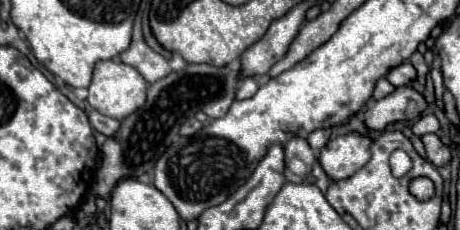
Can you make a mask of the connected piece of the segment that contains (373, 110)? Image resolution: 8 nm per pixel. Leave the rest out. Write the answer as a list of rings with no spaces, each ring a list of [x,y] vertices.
[[[400,86],[382,100],[370,102],[364,122],[370,130],[384,130],[392,122],[414,122],[428,108],[424,96],[412,86]]]

